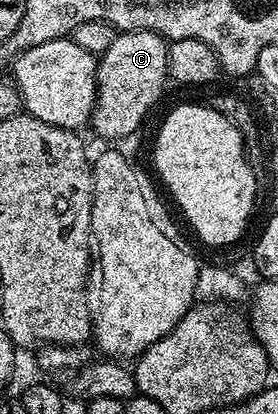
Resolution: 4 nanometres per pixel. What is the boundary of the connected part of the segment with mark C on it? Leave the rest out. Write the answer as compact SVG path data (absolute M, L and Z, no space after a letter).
M128 31L118 32L117 38L111 43L111 47L107 47L105 53L100 54L97 63L97 106L93 108L93 116L91 118L91 129L94 129L101 137L129 137L141 125L141 120L148 115L153 109L153 104L161 97L161 92L165 89L165 81L170 80L169 64L167 63L167 55L169 54L169 46L166 38L160 37L158 33L151 31L135 31L130 33Z

